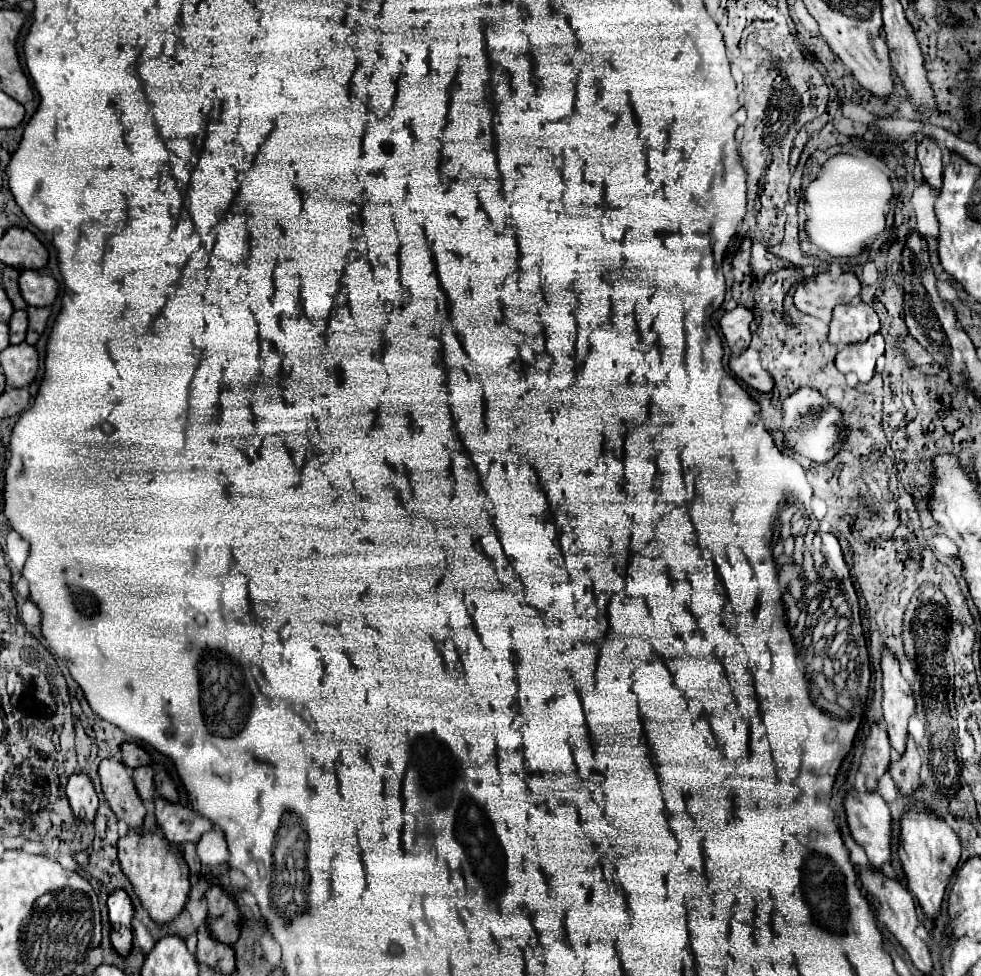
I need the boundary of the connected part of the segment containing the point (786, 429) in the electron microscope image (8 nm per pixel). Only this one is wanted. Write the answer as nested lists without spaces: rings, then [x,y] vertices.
[[[799,389],[793,397],[787,397],[783,401],[783,433],[787,437],[787,443],[797,453],[809,457],[811,461],[825,463],[841,449],[845,425],[843,425],[841,413],[835,407],[829,407],[817,391]]]

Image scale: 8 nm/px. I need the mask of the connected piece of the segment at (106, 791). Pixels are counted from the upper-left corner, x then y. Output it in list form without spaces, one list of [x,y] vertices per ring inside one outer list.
[[[105,759],[99,765],[99,779],[103,795],[119,821],[125,821],[129,829],[139,829],[143,825],[145,807],[133,787],[131,769],[125,769],[121,761]]]

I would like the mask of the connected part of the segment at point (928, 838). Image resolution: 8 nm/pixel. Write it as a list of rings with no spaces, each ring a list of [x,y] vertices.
[[[915,805],[909,811],[905,811],[903,821],[901,821],[899,859],[903,863],[907,887],[917,897],[923,913],[929,919],[937,919],[941,913],[945,887],[947,887],[953,871],[957,869],[959,855],[961,855],[959,837],[951,831],[951,827],[945,821],[941,821],[925,805]]]

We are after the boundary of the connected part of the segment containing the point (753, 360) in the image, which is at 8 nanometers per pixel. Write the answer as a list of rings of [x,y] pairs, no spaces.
[[[749,347],[749,349],[743,351],[741,355],[733,357],[733,359],[729,361],[729,367],[731,367],[731,371],[733,371],[739,379],[743,379],[749,387],[753,387],[753,389],[757,389],[757,391],[763,391],[763,393],[767,393],[767,391],[773,389],[773,377],[771,377],[771,373],[769,373],[767,369],[763,369],[759,351],[755,351],[755,349]]]

